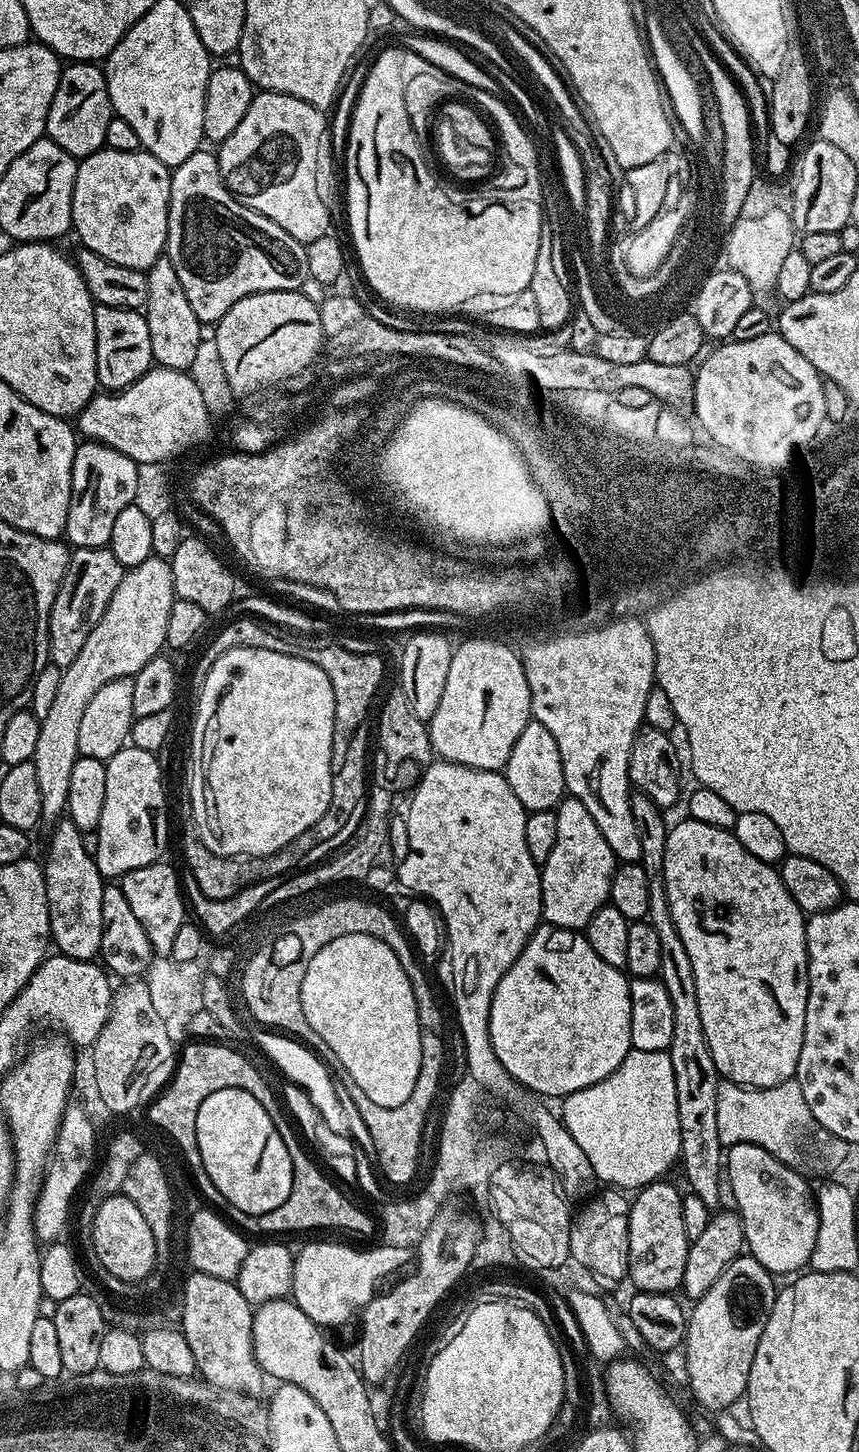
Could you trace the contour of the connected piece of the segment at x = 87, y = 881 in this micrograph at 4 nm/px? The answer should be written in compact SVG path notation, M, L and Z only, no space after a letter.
M67 818L55 821L48 857L42 860L46 882L46 902L50 914L51 943L61 956L95 961L102 946L102 890L106 877L96 865L96 857L84 845L85 833Z

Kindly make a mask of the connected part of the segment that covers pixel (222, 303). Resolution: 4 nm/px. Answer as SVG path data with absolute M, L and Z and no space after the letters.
M201 150L190 154L190 158L171 169L171 173L166 255L178 274L178 282L182 282L182 290L186 290L190 310L194 310L201 325L215 325L234 302L250 294L295 292L303 289L304 283L309 283L307 247L290 238L278 222L258 214L236 199L236 195L224 185L215 151Z

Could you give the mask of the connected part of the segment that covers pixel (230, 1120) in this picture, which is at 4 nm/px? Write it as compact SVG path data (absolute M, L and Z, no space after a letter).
M220 1092L220 1096L212 1096L204 1108L198 1108L200 1120L200 1147L203 1150L204 1164L208 1164L208 1172L212 1172L212 1180L220 1184L224 1196L228 1200L236 1200L240 1208L248 1208L248 1212L261 1212L267 1217L276 1204L286 1202L290 1194L292 1182L292 1166L287 1146L282 1142L282 1134L278 1134L276 1122L272 1121L266 1110L252 1100L252 1096L244 1096L244 1092Z

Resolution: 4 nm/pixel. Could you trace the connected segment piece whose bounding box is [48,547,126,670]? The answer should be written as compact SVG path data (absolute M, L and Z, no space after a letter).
M108 547L78 548L72 552L48 619L48 654L57 668L68 668L78 658L86 638L90 638L90 630L106 614L106 606L110 606L110 598L114 598L114 590L118 590L125 571Z

